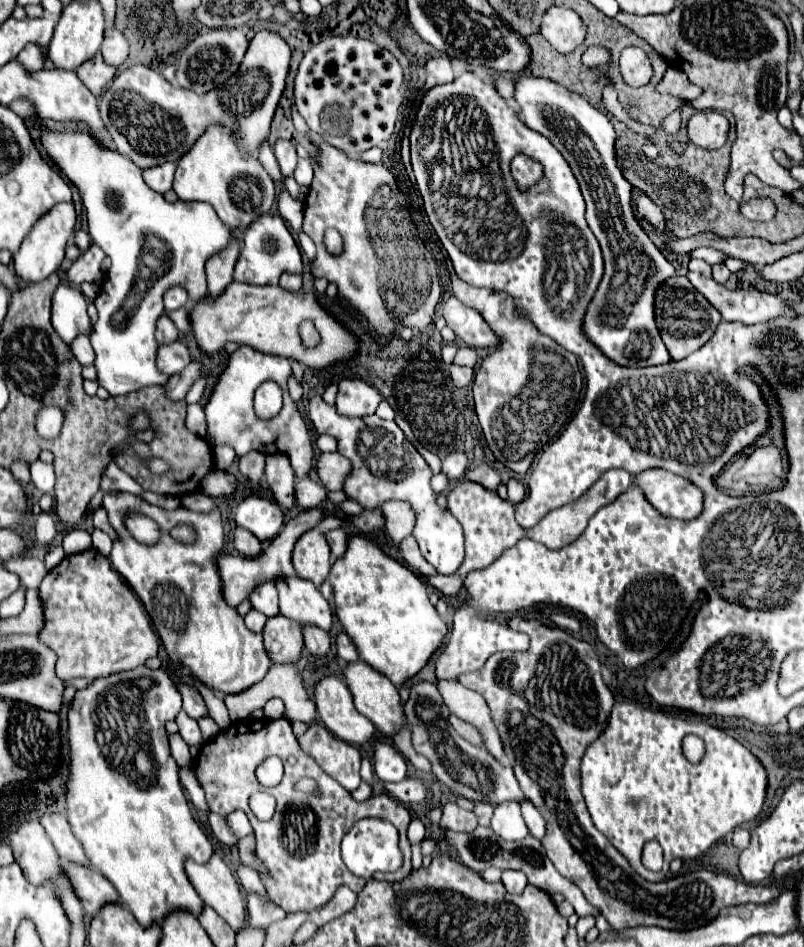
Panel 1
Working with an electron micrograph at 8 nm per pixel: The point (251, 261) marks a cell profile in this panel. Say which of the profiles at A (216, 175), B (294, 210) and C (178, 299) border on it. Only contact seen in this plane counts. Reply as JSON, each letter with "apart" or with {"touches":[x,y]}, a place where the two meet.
{"A":{"touches":[252,222]},"B":{"touches":[282,218]},"C":"apart"}

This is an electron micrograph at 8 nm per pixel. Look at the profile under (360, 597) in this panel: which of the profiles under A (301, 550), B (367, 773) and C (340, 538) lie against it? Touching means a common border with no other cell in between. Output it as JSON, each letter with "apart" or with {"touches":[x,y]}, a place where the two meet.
{"A":{"touches":[330,570]},"B":"apart","C":{"touches":[345,551]}}

